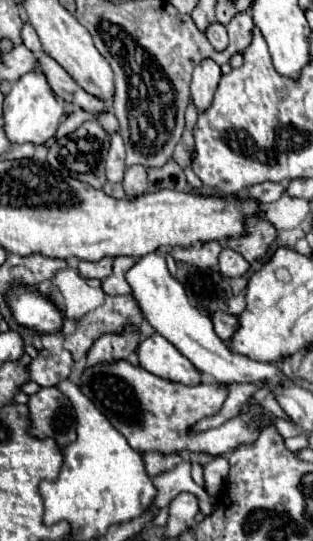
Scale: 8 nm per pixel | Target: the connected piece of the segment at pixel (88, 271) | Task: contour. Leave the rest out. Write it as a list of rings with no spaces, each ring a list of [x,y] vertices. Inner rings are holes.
[[[101,258],[97,262],[87,262],[87,260],[79,260],[77,270],[83,278],[107,278],[111,274],[111,266],[113,266],[113,258]]]

